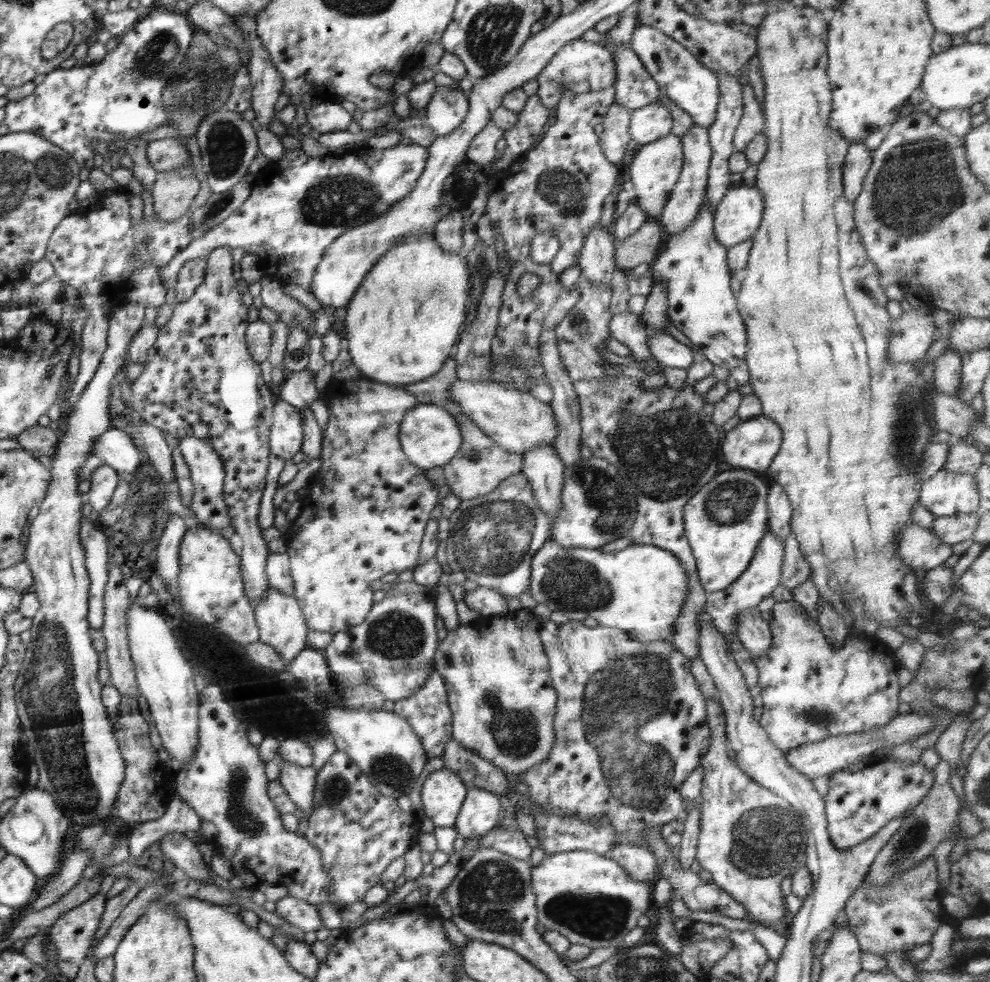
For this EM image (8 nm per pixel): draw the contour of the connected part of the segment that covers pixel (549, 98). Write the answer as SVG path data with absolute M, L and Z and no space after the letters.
M582 38L568 42L556 55L548 62L548 64L542 69L542 72L535 78L538 81L539 87L537 95L540 102L546 105L548 110L552 110L554 114L554 108L558 106L558 101L562 97L562 91L568 89L574 91L574 94L581 95L585 92L592 92L602 90L602 88L608 88L612 86L617 80L616 63L613 60L613 54L609 48L606 48L604 44L596 42L586 42Z

